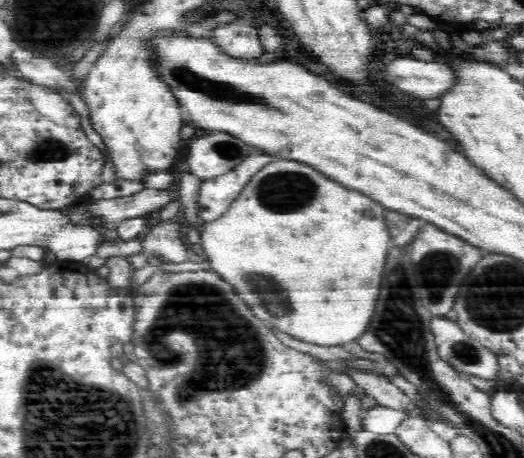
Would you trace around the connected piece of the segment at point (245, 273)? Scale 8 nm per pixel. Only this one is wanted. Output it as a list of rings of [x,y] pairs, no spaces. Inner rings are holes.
[[[274,159],[268,164],[261,166],[259,171],[251,174],[246,186],[239,192],[239,195],[227,206],[226,212],[214,222],[206,224],[199,231],[201,240],[200,246],[204,251],[205,260],[214,271],[244,300],[251,314],[258,321],[264,322],[274,330],[288,334],[294,340],[322,346],[344,346],[354,340],[358,340],[370,326],[374,310],[376,310],[376,300],[380,296],[380,280],[382,280],[382,268],[384,268],[384,258],[386,258],[386,246],[388,246],[388,230],[386,222],[382,220],[385,206],[380,202],[370,198],[370,195],[362,194],[360,190],[354,190],[342,186],[340,182],[334,182],[326,178],[324,174],[316,172],[313,166],[303,162],[290,162],[286,159]]]

